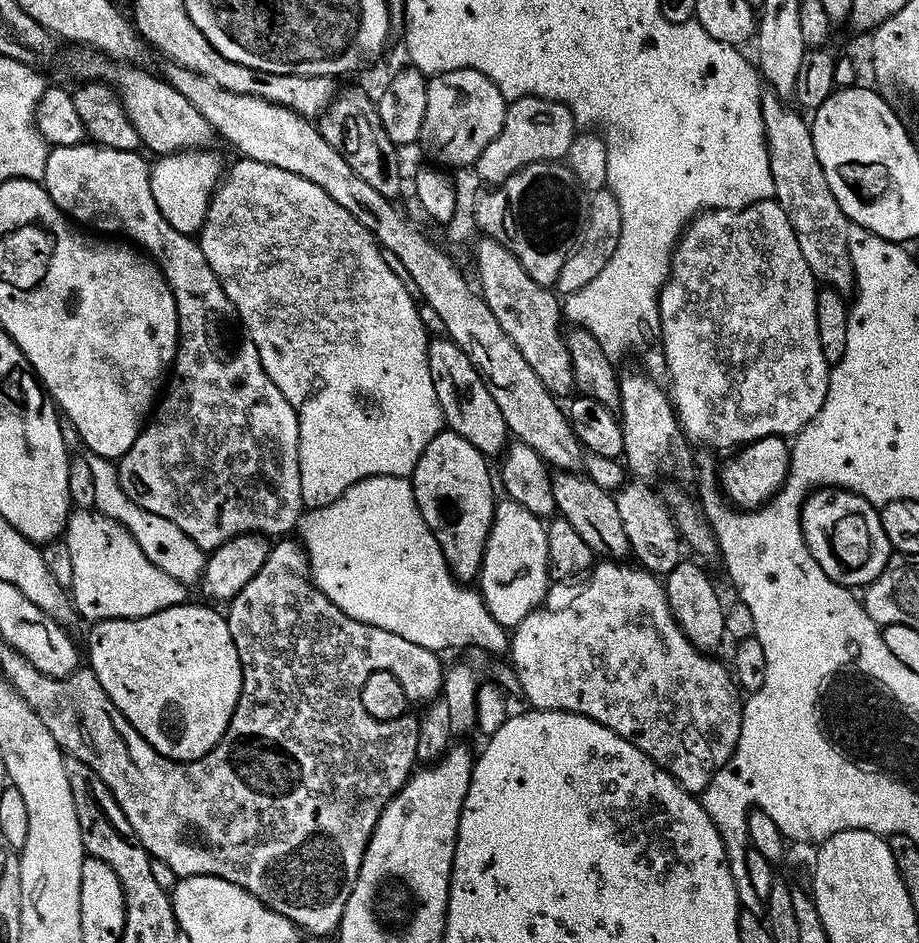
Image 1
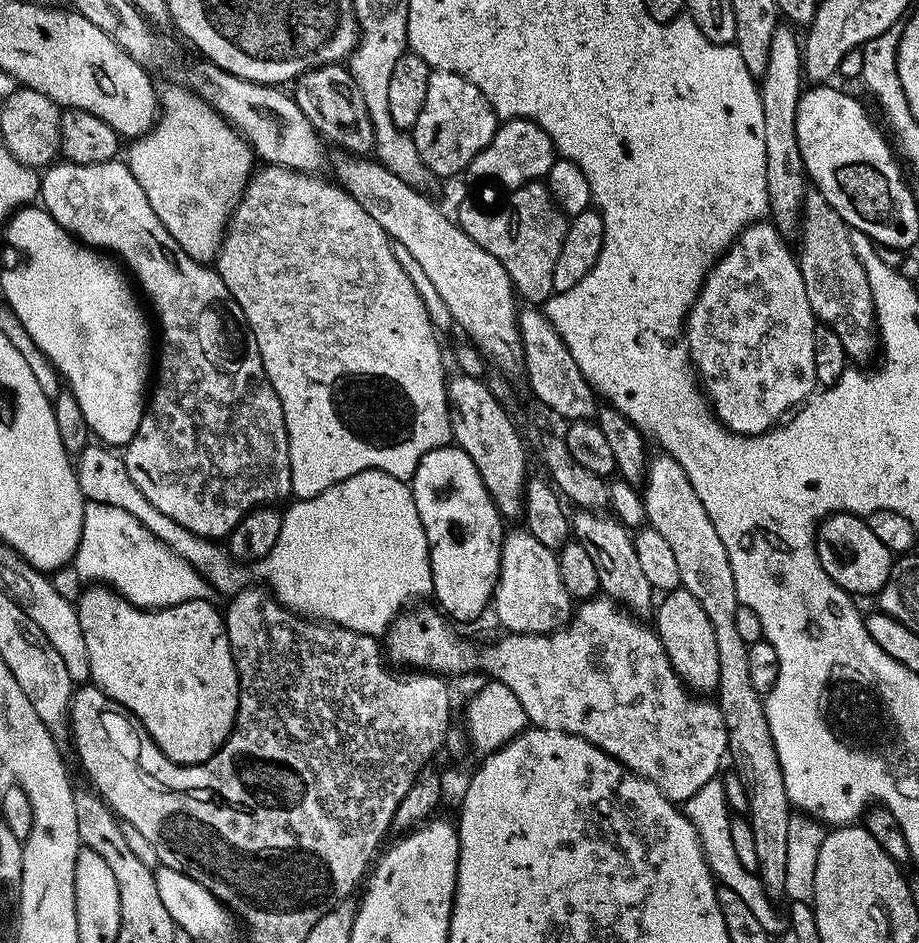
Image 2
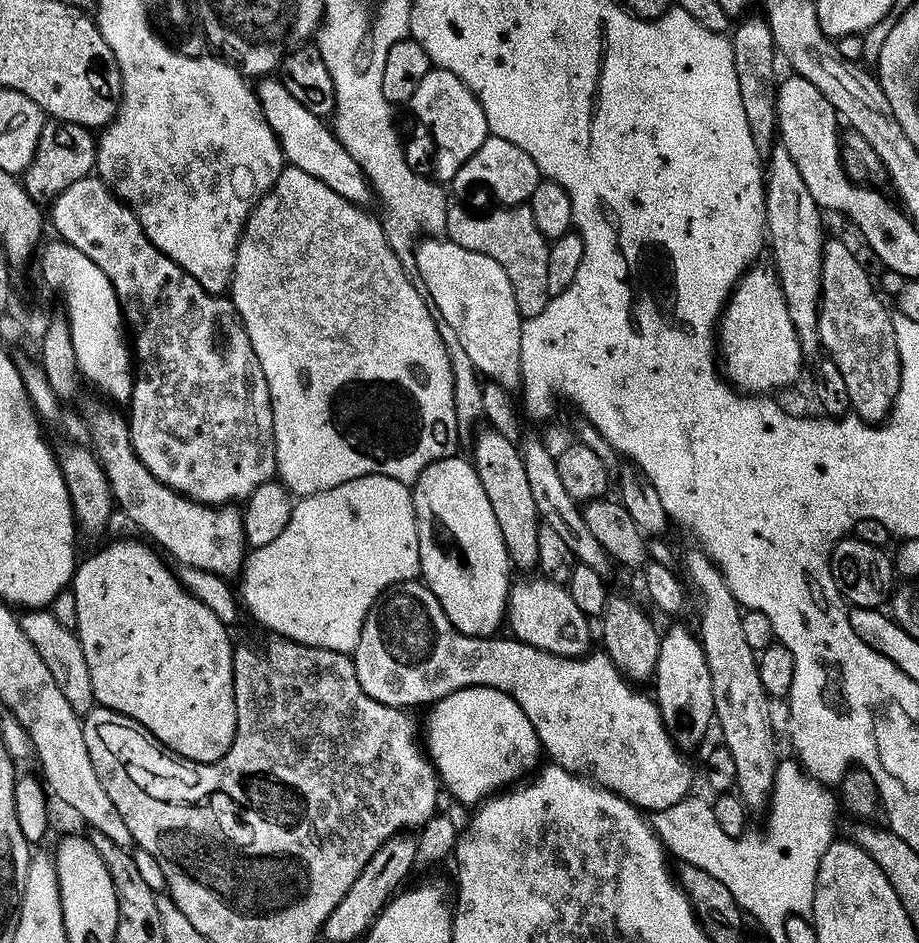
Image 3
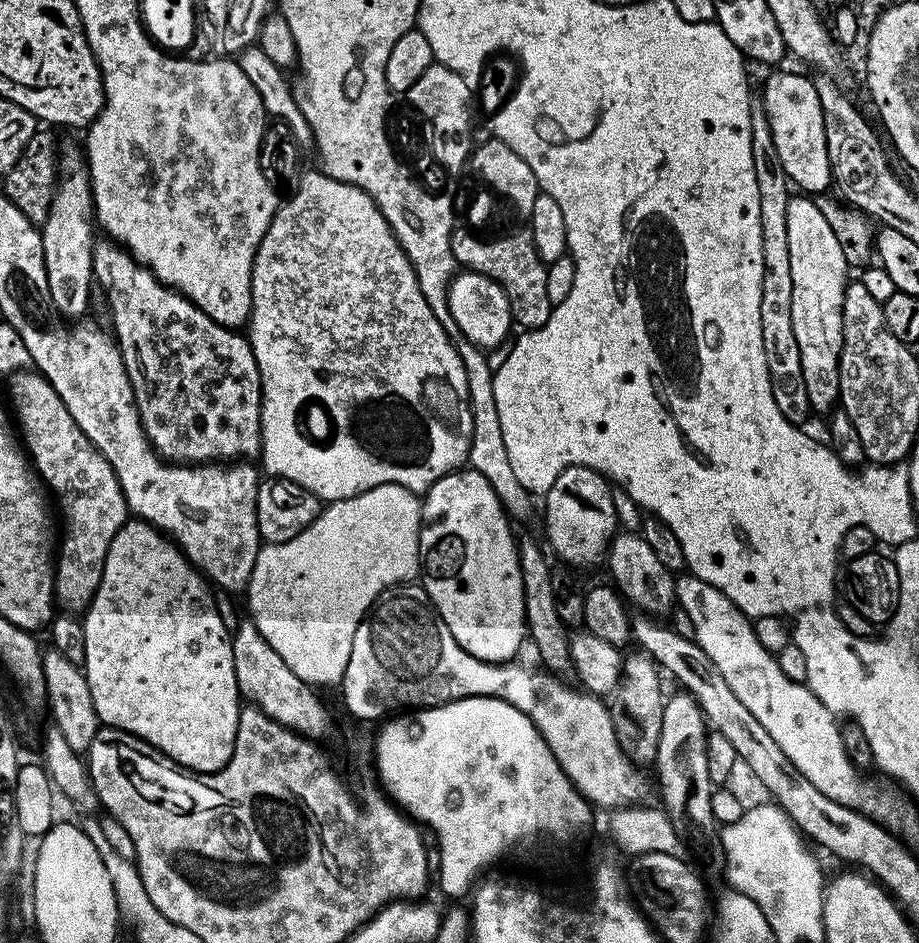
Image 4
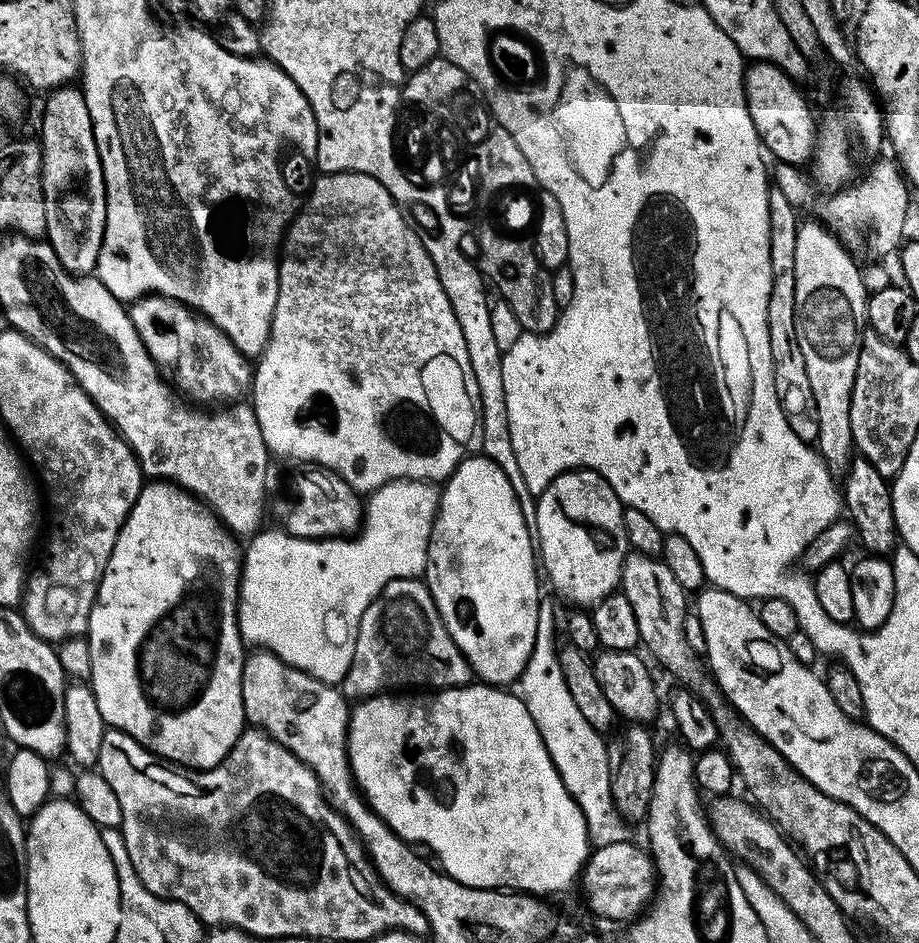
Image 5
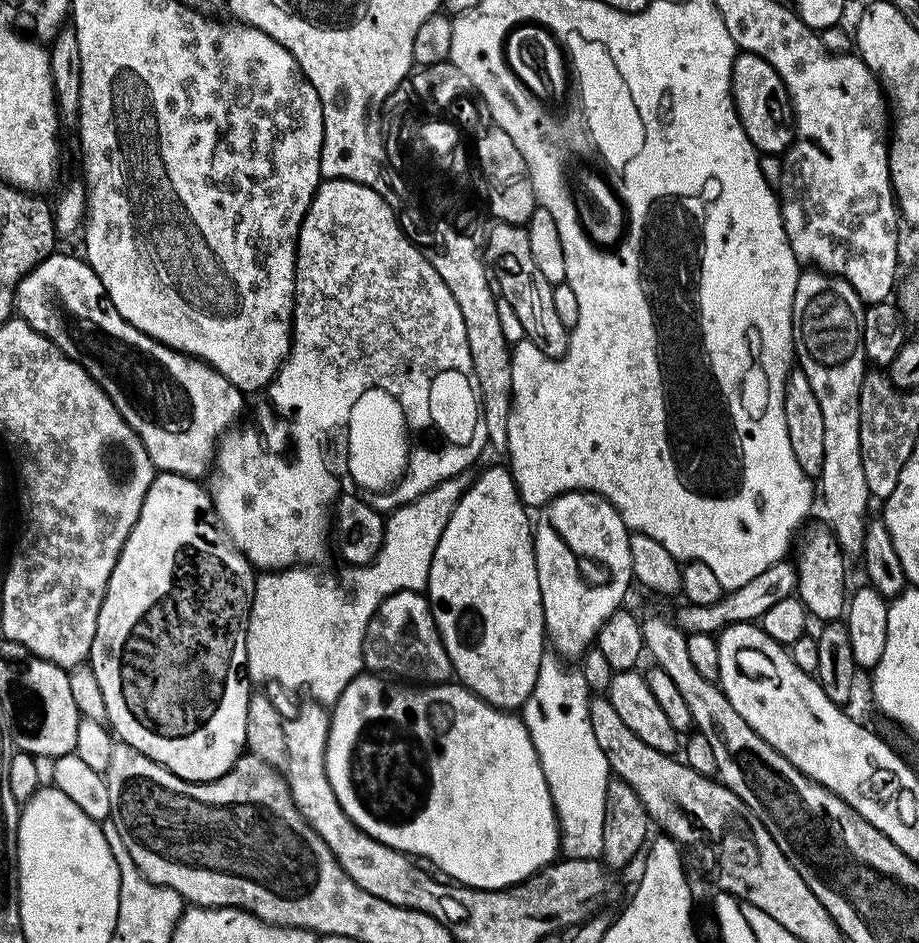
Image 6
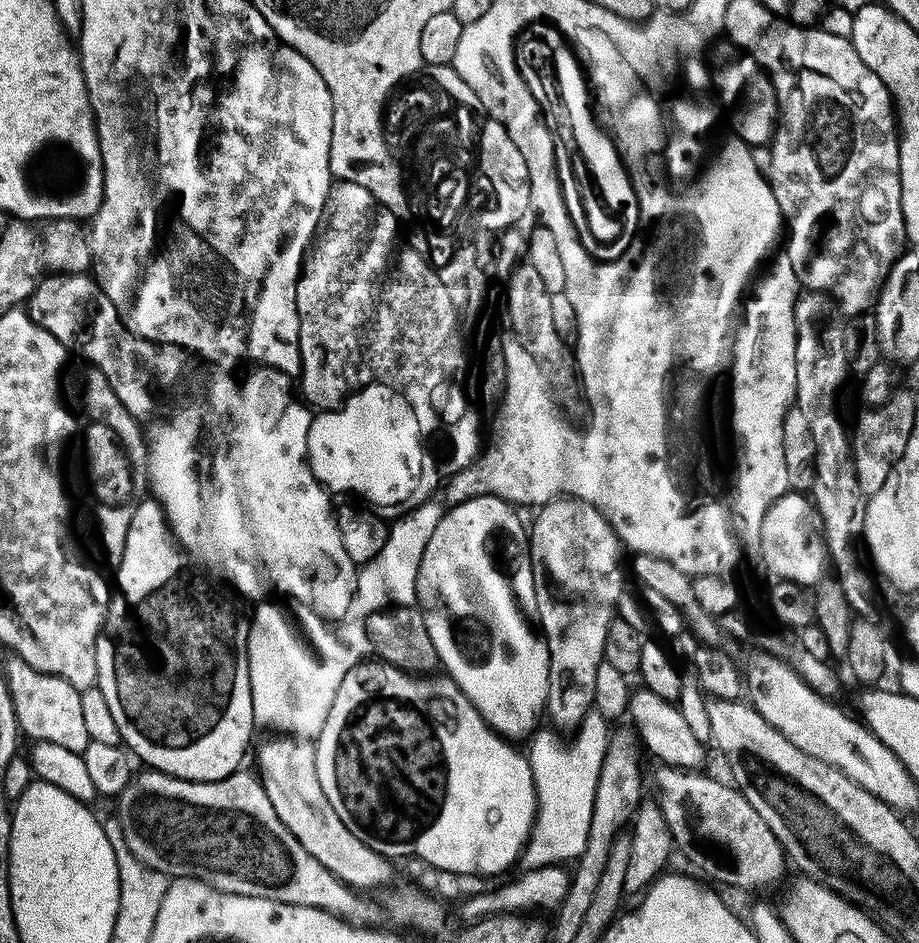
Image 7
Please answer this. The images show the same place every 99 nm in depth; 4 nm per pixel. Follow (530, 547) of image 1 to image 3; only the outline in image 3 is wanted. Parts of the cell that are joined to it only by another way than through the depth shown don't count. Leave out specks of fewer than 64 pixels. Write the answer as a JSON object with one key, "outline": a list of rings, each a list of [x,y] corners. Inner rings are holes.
{"outline":[[[520,580],[511,585],[508,594],[507,627],[512,627],[511,635],[523,644],[534,646],[555,656],[589,655],[592,644],[592,628],[589,617],[578,610],[574,598],[570,598],[567,587],[553,580]]]}

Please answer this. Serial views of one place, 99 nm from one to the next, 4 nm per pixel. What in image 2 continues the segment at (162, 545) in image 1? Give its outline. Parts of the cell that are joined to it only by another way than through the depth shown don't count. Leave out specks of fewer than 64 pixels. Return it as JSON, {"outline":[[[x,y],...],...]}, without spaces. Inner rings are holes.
{"outline":[[[89,444],[75,459],[74,467],[79,488],[87,501],[118,506],[119,509],[134,514],[134,517],[150,530],[154,538],[161,540],[171,552],[178,554],[178,558],[182,558],[194,570],[200,572],[217,593],[235,594],[249,587],[248,572],[244,569],[247,567],[233,560],[221,545],[220,548],[216,545],[219,543],[203,536],[195,536],[193,532],[174,522],[174,518],[166,518],[166,514],[162,514],[154,506],[150,506],[150,502],[146,502],[146,498],[136,489],[134,482],[130,482],[130,474],[126,474],[126,466],[121,455],[103,445]]]}

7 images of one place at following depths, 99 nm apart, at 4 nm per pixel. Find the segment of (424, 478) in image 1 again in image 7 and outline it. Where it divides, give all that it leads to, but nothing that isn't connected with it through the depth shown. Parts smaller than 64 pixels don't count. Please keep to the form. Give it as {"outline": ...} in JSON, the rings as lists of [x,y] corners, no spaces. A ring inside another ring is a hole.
{"outline":[[[475,496],[451,505],[426,546],[418,585],[418,607],[424,613],[426,630],[430,630],[439,667],[466,694],[480,717],[512,742],[533,735],[536,719],[548,703],[548,644],[537,625],[528,621],[528,612],[535,613],[538,608],[536,572],[532,569],[534,540],[520,512],[501,496]]]}

